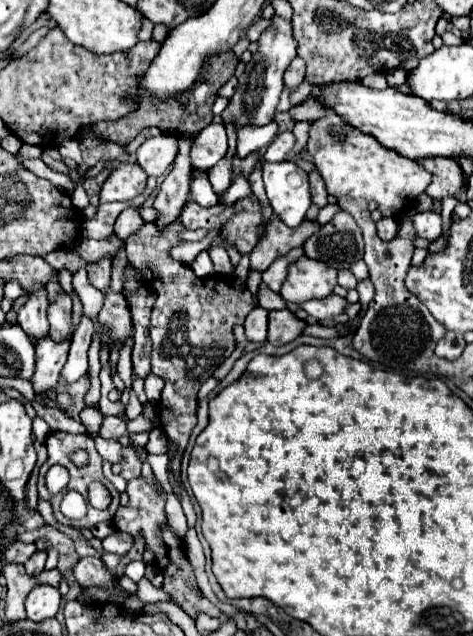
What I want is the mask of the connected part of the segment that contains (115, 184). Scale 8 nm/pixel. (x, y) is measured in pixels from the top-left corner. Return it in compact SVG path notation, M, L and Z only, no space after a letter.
M120 163L100 191L100 203L128 201L140 195L146 187L146 173L136 163Z

